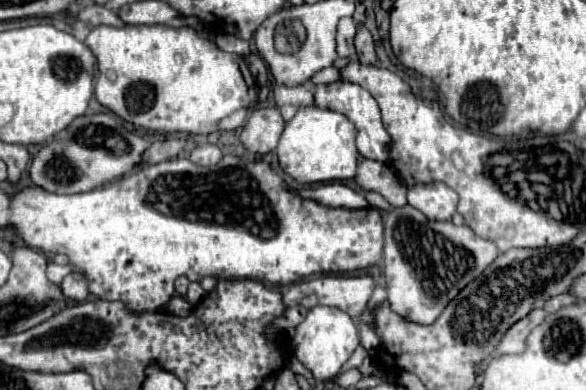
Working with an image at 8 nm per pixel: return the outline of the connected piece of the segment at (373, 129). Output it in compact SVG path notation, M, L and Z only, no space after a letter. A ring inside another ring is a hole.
M335 81L329 85L315 85L315 105L325 107L337 113L343 113L357 129L357 149L365 159L375 159L375 161L387 161L389 149L391 149L391 135L381 123L381 113L377 101L371 97L369 91L355 83L347 81Z

